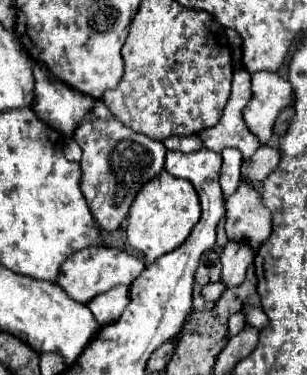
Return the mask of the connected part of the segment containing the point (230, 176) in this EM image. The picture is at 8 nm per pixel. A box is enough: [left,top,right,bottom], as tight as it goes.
[221,149,241,199]

